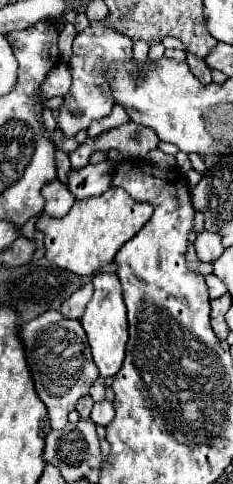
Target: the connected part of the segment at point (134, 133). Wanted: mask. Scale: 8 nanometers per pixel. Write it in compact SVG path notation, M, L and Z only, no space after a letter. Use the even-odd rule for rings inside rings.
M124 124L118 128L112 128L108 132L102 132L98 138L88 136L86 142L70 152L70 164L72 170L78 170L80 166L86 166L90 156L96 150L110 150L110 148L118 148L126 160L144 160L144 156L154 150L158 146L160 138L156 136L154 130L146 128L146 126L138 126L138 124Z

